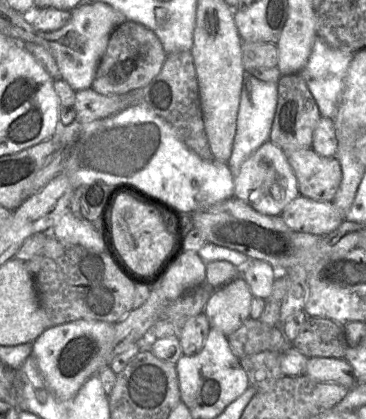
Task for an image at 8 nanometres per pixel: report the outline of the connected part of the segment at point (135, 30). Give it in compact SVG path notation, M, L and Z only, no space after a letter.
M124 21L111 33L90 88L102 95L123 95L143 88L159 74L166 56L153 31L139 23Z

